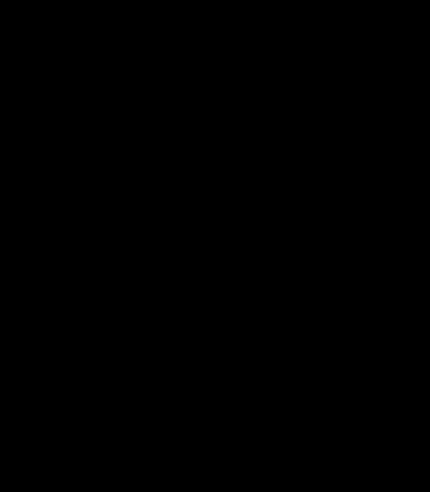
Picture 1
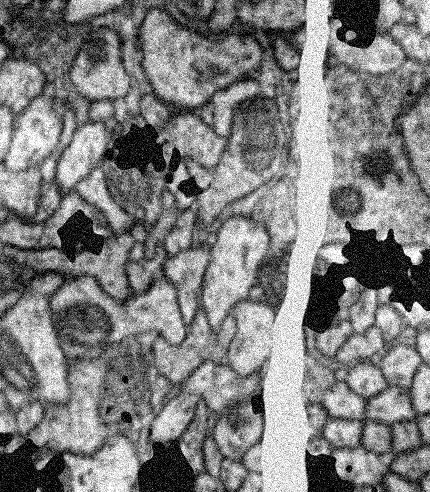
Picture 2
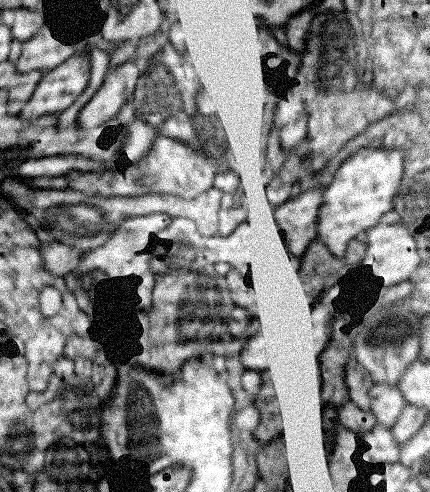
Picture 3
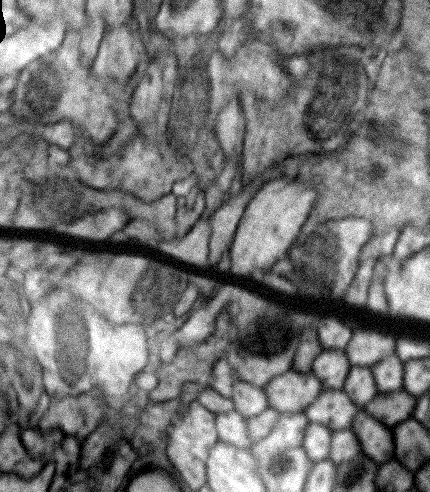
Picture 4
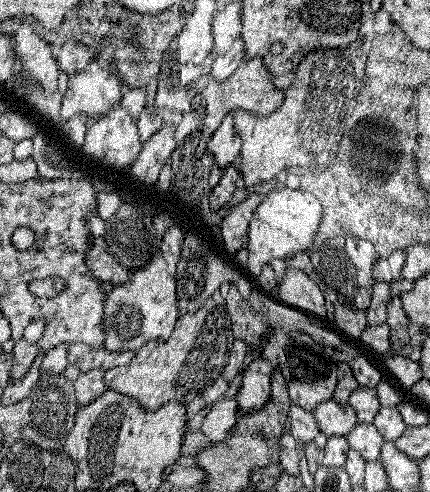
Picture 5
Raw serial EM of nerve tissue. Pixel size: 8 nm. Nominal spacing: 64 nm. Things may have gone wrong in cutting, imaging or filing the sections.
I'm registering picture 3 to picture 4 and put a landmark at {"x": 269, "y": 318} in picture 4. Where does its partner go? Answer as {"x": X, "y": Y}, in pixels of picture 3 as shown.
{"x": 387, "y": 306}

